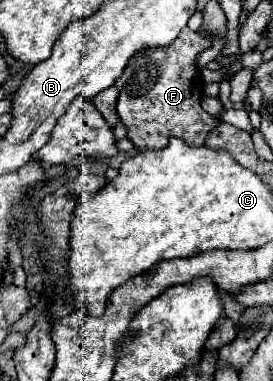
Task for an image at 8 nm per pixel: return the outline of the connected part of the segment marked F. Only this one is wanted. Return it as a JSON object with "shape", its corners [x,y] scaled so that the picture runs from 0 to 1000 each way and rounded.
{"shape":[[[674,71],[623,123],[593,123],[586,134],[527,134],[527,144],[498,144],[498,155],[484,155],[484,165],[469,165],[469,176],[454,181],[454,197],[425,218],[425,228],[440,239],[440,249],[432,249],[432,281],[425,286],[432,286],[440,318],[469,339],[469,365],[505,391],[608,386],[615,381],[615,354],[667,360],[689,375],[747,375],[755,354],[777,339],[799,333],[806,312],[784,307],[784,302],[762,302],[740,286],[740,276],[733,276],[747,213],[740,213],[740,197],[733,197],[733,186],[718,176],[718,144],[733,134],[762,129],[769,118],[777,118],[777,108],[755,102],[740,87]]]}

